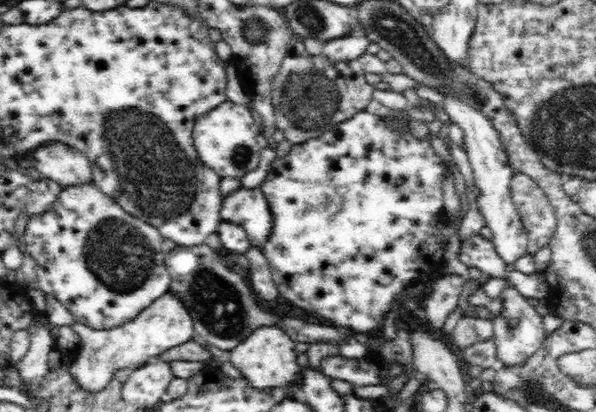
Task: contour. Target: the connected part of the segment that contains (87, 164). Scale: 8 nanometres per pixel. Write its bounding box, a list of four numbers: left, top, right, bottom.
[27,139,93,186]

